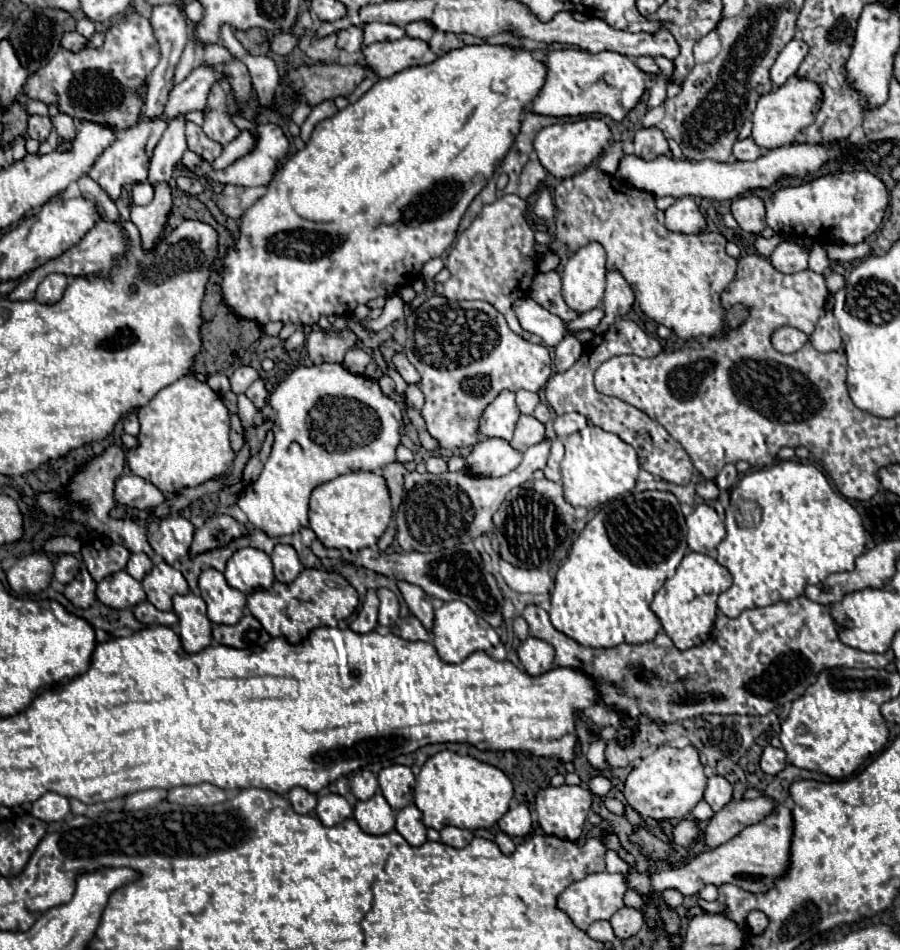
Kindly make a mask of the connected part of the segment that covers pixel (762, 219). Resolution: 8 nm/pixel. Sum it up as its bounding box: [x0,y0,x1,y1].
[732,195,766,235]

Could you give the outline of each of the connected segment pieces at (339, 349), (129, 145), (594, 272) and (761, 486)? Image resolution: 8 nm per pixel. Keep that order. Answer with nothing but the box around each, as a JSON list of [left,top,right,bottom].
[[306,329,356,365],[88,119,166,201],[562,243,606,315],[716,461,866,619]]

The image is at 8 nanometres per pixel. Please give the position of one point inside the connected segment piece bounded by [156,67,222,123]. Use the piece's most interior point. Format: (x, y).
(190, 95)

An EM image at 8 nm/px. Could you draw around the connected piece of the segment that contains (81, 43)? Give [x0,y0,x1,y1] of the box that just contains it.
[62,31,86,53]

